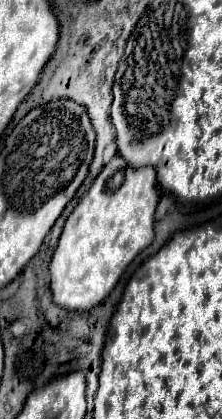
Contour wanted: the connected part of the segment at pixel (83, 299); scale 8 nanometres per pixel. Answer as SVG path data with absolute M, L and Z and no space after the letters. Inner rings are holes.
M115 155L97 175L89 191L69 215L59 245L49 263L53 303L67 311L89 311L109 297L127 265L153 241L153 221L159 203L159 185L153 167L133 169ZM123 171L121 187L111 193L111 177Z

